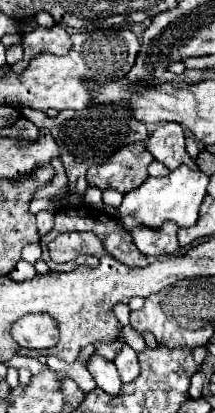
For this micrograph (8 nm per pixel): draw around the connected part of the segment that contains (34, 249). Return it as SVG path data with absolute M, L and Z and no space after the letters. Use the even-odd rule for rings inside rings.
M27 244L23 248L23 260L29 264L35 264L41 258L41 246L39 244Z

